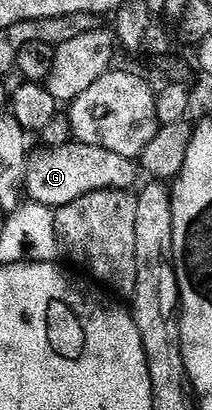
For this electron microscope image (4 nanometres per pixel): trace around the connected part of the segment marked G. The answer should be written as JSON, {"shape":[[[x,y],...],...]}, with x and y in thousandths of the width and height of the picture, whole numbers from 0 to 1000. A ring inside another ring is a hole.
{"shape":[[[330,341],[316,351],[189,366],[127,388],[113,468],[146,493],[259,512],[443,466],[613,463],[637,456],[627,449],[651,427],[637,393],[476,359]]]}

